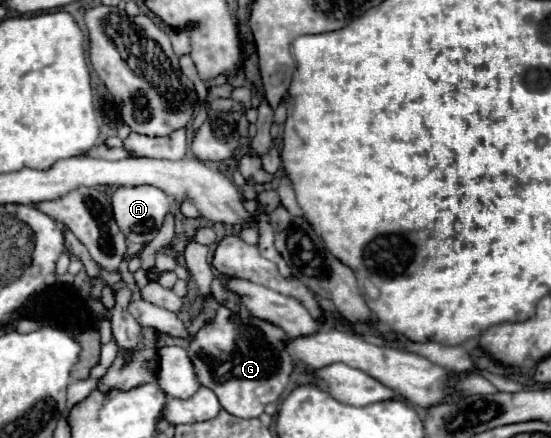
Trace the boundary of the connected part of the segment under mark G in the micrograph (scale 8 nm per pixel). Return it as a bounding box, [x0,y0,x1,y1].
[188,306,296,418]

